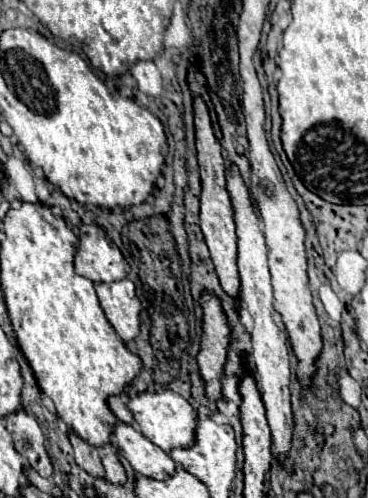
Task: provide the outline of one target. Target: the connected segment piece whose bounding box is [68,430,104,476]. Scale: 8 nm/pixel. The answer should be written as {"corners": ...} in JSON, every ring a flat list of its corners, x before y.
{"corners":[[68,430,68,438,70,438,70,444,74,448,74,456,76,456,76,464,90,472,92,476,104,476,104,468,102,468,102,462,100,462,100,456,98,456,98,448,88,444,86,440,82,440,74,430]]}

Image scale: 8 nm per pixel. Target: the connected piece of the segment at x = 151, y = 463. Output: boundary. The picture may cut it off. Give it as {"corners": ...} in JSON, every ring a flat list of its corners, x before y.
{"corners":[[116,422,114,438,118,444,118,452,130,462,134,472,154,480,166,480,176,472,176,464,172,462,172,458,134,426]]}

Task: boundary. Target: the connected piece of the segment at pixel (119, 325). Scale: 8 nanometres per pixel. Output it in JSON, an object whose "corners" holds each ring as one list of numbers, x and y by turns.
{"corners":[[124,278,112,284,96,284,100,306,116,330,116,334,130,342,140,334,140,300,136,298,134,284]]}

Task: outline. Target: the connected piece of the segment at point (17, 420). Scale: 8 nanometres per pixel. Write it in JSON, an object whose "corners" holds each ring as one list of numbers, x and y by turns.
{"corners":[[18,408,16,412,8,414,4,420,6,420,8,432,14,438,16,452,24,456,40,476,48,478,52,468,50,468,50,460,44,448,44,436,36,418]]}

